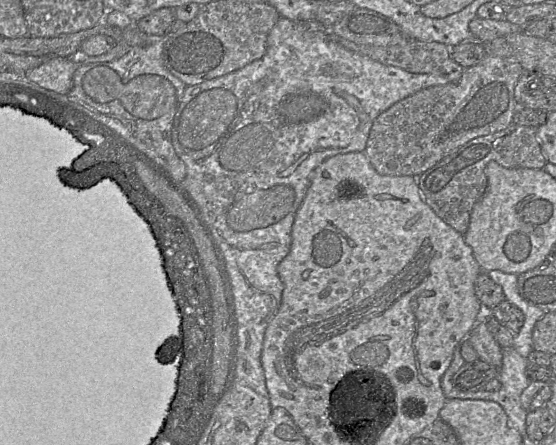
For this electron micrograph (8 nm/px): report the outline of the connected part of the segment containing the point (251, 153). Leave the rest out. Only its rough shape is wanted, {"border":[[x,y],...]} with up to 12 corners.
{"border":[[280,17],[186,86],[180,183],[222,252],[235,386],[261,355],[314,170],[447,83]]}

